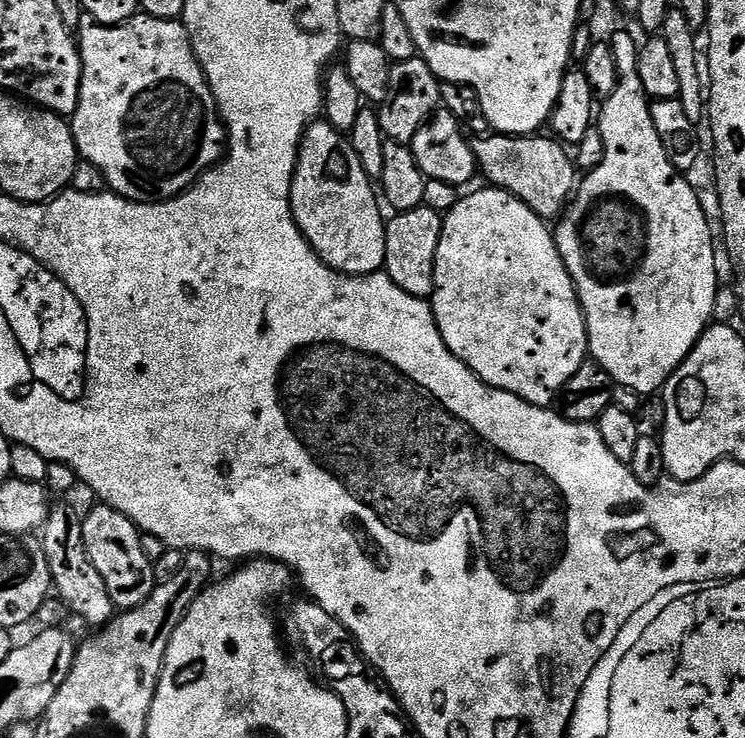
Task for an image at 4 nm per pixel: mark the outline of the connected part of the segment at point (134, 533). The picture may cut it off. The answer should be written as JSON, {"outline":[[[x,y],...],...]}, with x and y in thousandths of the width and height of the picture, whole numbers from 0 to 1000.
{"outline":[[[138,680],[130,684],[130,688],[121,690],[118,701],[114,698],[110,705],[110,729],[115,734],[115,751],[121,751],[126,772],[137,778],[137,789],[142,789],[142,799],[157,825],[170,827],[191,821],[191,816],[201,810],[211,794],[207,762],[196,756],[196,745],[191,745],[191,722],[180,706],[169,702],[169,696]]]}

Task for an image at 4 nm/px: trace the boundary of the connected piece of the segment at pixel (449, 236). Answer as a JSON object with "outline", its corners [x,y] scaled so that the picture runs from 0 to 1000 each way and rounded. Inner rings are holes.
{"outline":[[[650,252],[646,260],[619,264],[617,272],[595,294],[593,317],[588,322],[588,344],[583,355],[583,388],[577,411],[585,432],[588,447],[593,453],[593,463],[635,504],[648,520],[660,526],[671,526],[675,531],[701,539],[707,547],[719,547],[725,553],[736,553],[740,542],[753,535],[765,512],[776,507],[785,488],[791,486],[789,443],[784,435],[784,423],[779,417],[779,407],[773,401],[773,389],[754,355],[746,337],[746,321],[742,310],[711,279],[702,276],[694,266],[677,260],[671,255]]]}

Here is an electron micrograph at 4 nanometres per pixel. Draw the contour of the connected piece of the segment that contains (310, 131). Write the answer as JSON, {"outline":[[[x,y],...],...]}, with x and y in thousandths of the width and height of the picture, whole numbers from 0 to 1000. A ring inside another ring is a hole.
{"outline":[[[430,160],[415,168],[403,194],[397,238],[392,244],[392,294],[397,297],[397,305],[413,325],[413,332],[450,369],[463,369],[466,374],[487,377],[498,369],[514,364],[518,350],[518,293],[510,289],[509,275],[511,276],[511,272],[507,270],[502,244],[487,229],[482,209],[472,201],[471,188],[463,187],[439,161]]]}

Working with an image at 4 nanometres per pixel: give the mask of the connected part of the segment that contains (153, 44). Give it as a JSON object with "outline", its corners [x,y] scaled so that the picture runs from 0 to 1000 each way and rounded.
{"outline":[[[184,19],[166,33],[133,33],[125,22],[114,20],[107,26],[105,39],[107,61],[107,83],[110,84],[110,111],[105,144],[94,159],[97,186],[102,194],[103,207],[119,217],[132,230],[137,230],[141,251],[157,266],[168,266],[172,271],[183,271],[187,276],[217,276],[243,266],[251,255],[256,255],[282,228],[297,221],[303,206],[303,175],[295,160],[295,149],[290,145],[290,134],[285,118],[274,103],[271,89],[258,66],[258,56],[252,53],[252,41],[240,26],[219,27],[211,22]]]}

